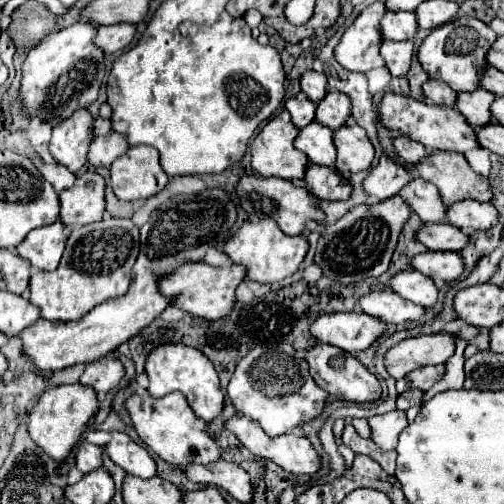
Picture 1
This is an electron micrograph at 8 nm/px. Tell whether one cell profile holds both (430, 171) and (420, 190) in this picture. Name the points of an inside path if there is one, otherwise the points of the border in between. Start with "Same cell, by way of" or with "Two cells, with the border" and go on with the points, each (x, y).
Two cells, with the border (417, 175), (421, 179), (435, 185), (441, 192), (443, 201), (448, 206)

